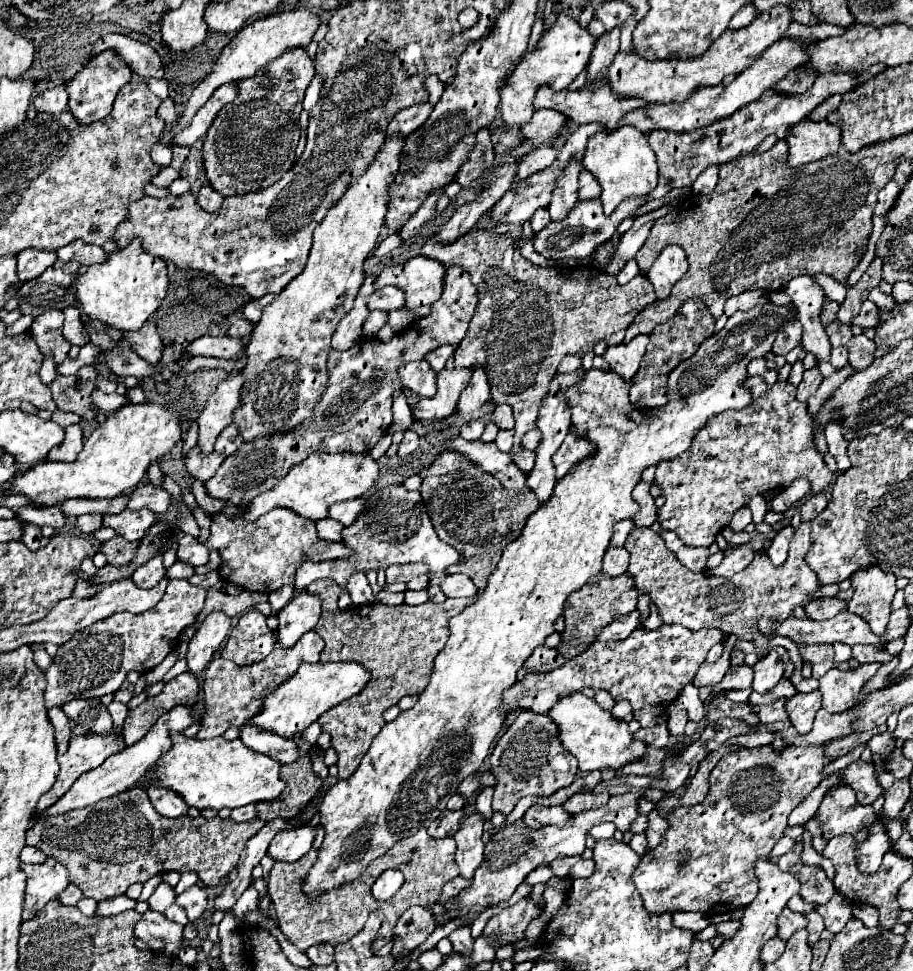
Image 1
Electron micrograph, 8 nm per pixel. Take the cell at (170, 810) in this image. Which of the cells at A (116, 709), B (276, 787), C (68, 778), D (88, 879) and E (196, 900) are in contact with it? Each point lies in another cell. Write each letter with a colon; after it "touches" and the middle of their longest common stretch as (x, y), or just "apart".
A: apart
B: touches (172, 790)
C: apart
D: touches (157, 811)
E: apart

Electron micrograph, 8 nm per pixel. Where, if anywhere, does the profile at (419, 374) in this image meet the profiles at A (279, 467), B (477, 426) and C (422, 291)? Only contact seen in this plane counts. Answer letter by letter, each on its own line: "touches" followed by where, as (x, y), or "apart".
A: touches (401, 365)
B: apart
C: apart

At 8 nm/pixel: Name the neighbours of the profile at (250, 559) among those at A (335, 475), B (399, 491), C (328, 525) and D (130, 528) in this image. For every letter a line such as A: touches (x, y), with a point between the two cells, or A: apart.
A: touches (266, 513)
B: touches (325, 560)
C: touches (322, 539)
D: apart

